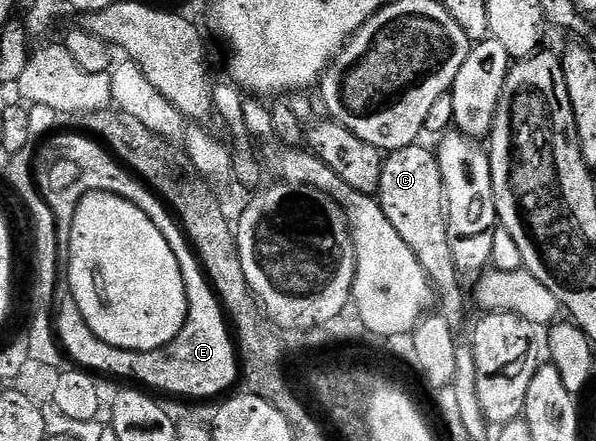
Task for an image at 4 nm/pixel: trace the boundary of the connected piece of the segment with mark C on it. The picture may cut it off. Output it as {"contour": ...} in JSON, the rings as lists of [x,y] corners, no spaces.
{"contour":[[[424,144],[408,145],[402,149],[392,150],[383,160],[383,175],[379,179],[379,187],[375,194],[377,202],[381,204],[383,215],[399,231],[403,243],[411,247],[415,259],[423,267],[423,271],[429,276],[429,280],[435,290],[436,304],[441,304],[439,316],[447,319],[447,327],[455,331],[461,331],[465,325],[465,297],[461,294],[462,278],[455,267],[455,259],[451,255],[451,243],[447,239],[447,211],[445,210],[445,188],[443,187],[443,175],[439,175],[439,163],[436,152],[432,148],[424,149]]]}

